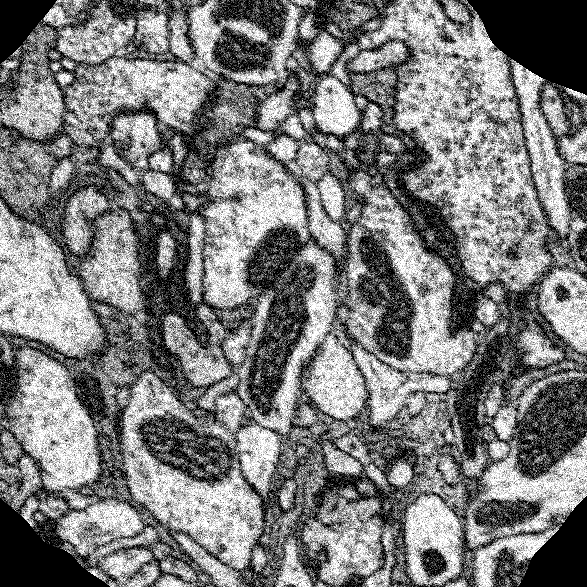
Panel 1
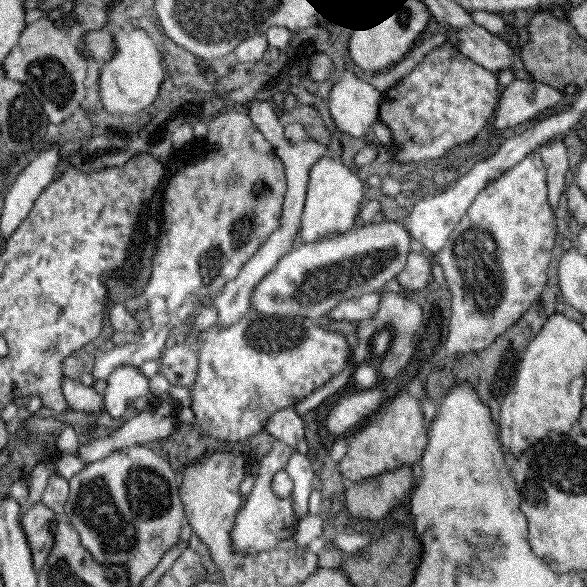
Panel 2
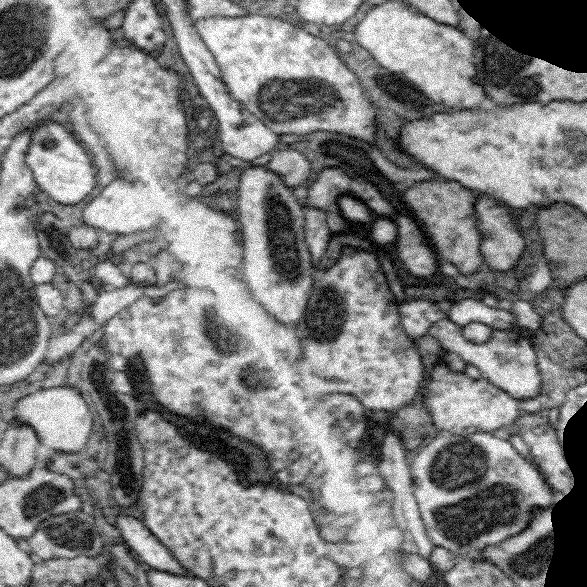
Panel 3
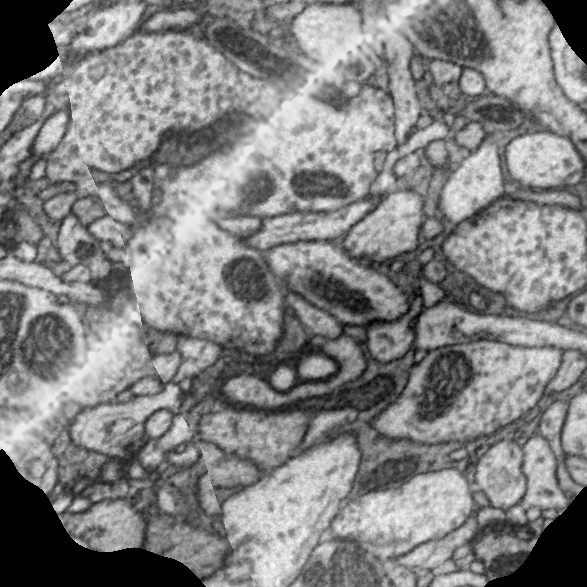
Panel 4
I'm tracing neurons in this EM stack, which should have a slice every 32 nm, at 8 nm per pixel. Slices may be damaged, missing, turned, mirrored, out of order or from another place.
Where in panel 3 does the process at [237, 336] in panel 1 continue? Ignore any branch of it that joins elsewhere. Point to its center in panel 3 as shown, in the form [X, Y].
[317, 234]

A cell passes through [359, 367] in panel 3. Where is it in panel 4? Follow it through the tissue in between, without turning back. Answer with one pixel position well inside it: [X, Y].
[220, 288]

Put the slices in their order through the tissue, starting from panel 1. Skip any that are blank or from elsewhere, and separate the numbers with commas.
1, 2, 3, 4

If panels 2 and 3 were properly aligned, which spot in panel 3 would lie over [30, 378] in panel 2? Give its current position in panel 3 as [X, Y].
[332, 576]

